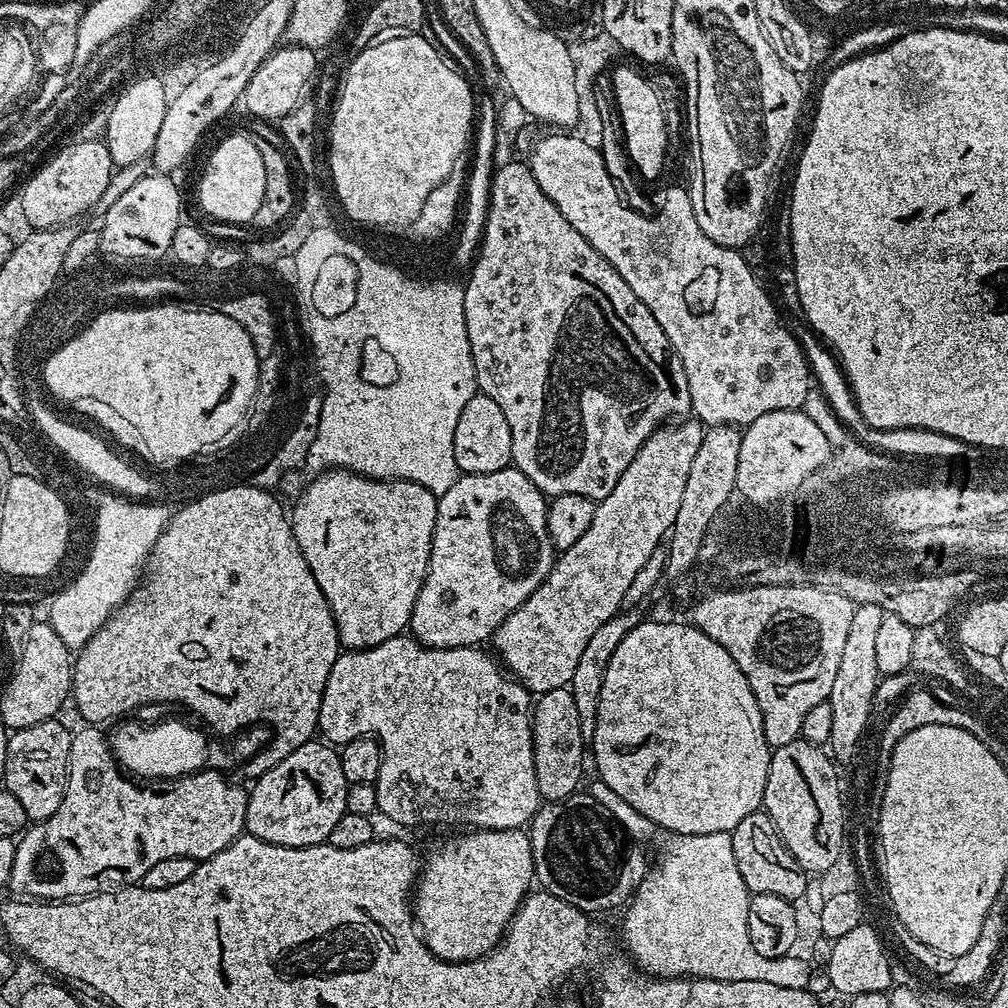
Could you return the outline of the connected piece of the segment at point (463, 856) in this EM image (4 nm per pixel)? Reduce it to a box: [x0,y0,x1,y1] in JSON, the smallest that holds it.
[411,828,536,964]

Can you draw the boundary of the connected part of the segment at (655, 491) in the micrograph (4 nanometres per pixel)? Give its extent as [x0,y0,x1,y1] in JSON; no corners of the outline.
[490,418,705,694]

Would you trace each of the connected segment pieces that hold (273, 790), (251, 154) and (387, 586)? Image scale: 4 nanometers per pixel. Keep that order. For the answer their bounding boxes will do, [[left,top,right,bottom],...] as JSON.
[[245,740,349,848],[200,135,266,224],[290,468,437,649]]

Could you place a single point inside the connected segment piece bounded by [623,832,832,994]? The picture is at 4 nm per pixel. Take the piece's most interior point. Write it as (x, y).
(702, 934)

